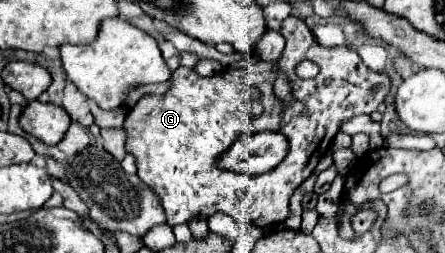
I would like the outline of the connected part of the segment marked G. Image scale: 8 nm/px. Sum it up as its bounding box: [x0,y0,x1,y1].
[124,16,392,226]

